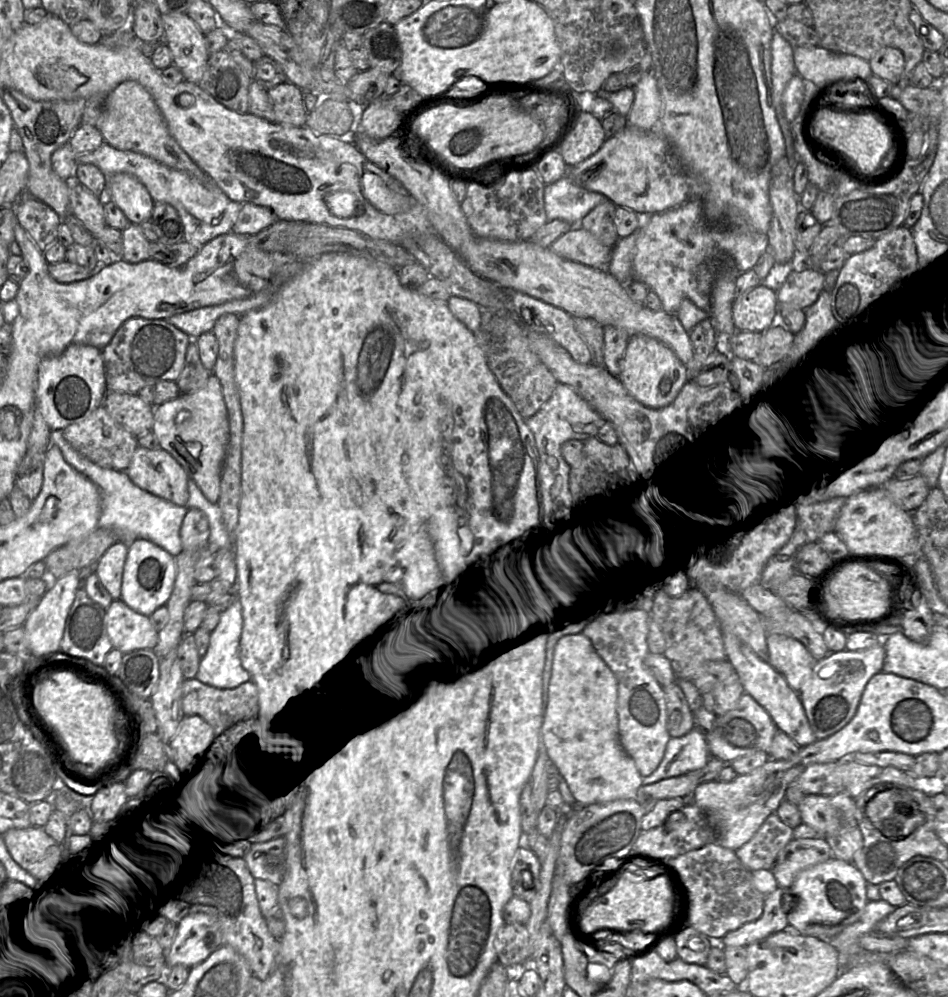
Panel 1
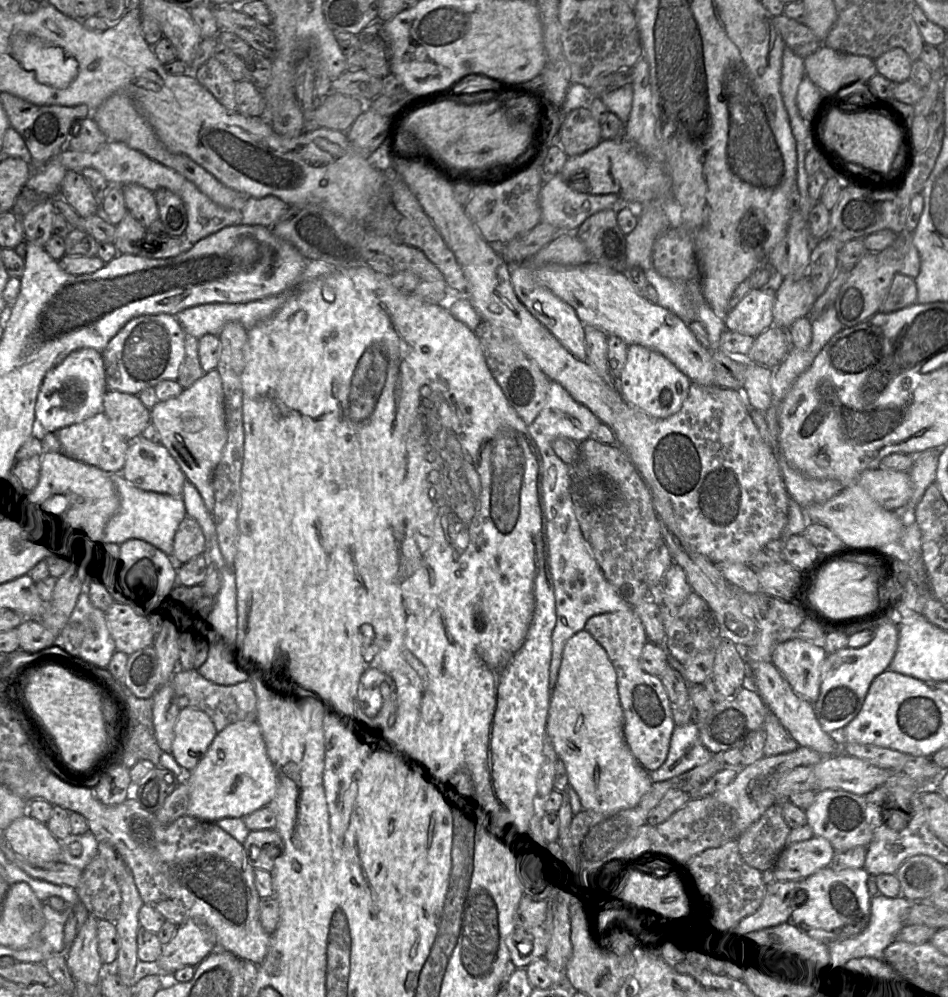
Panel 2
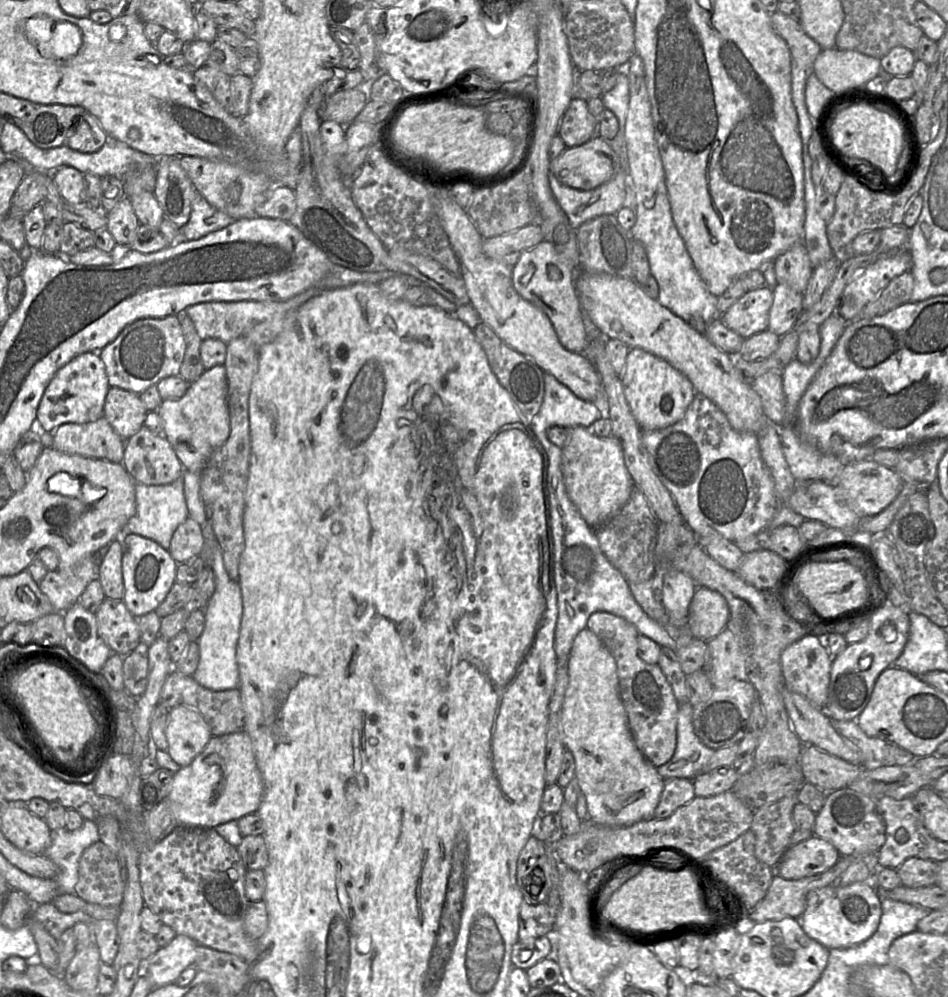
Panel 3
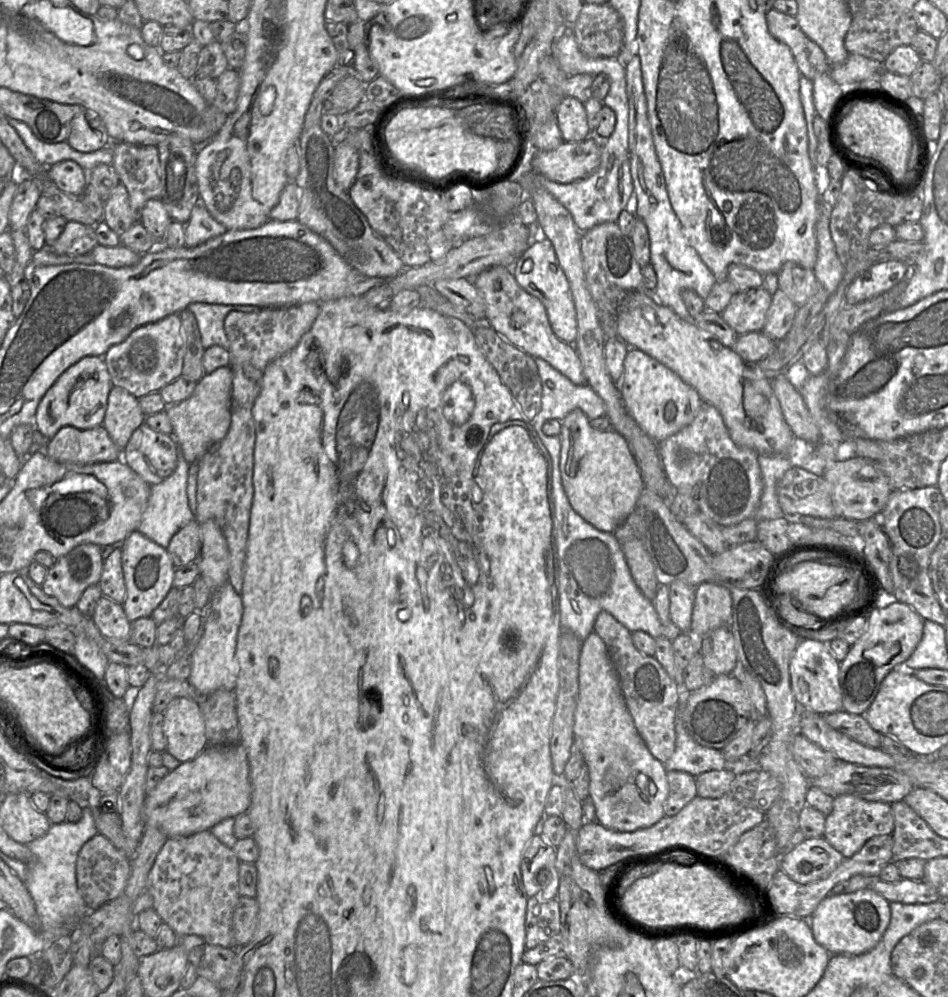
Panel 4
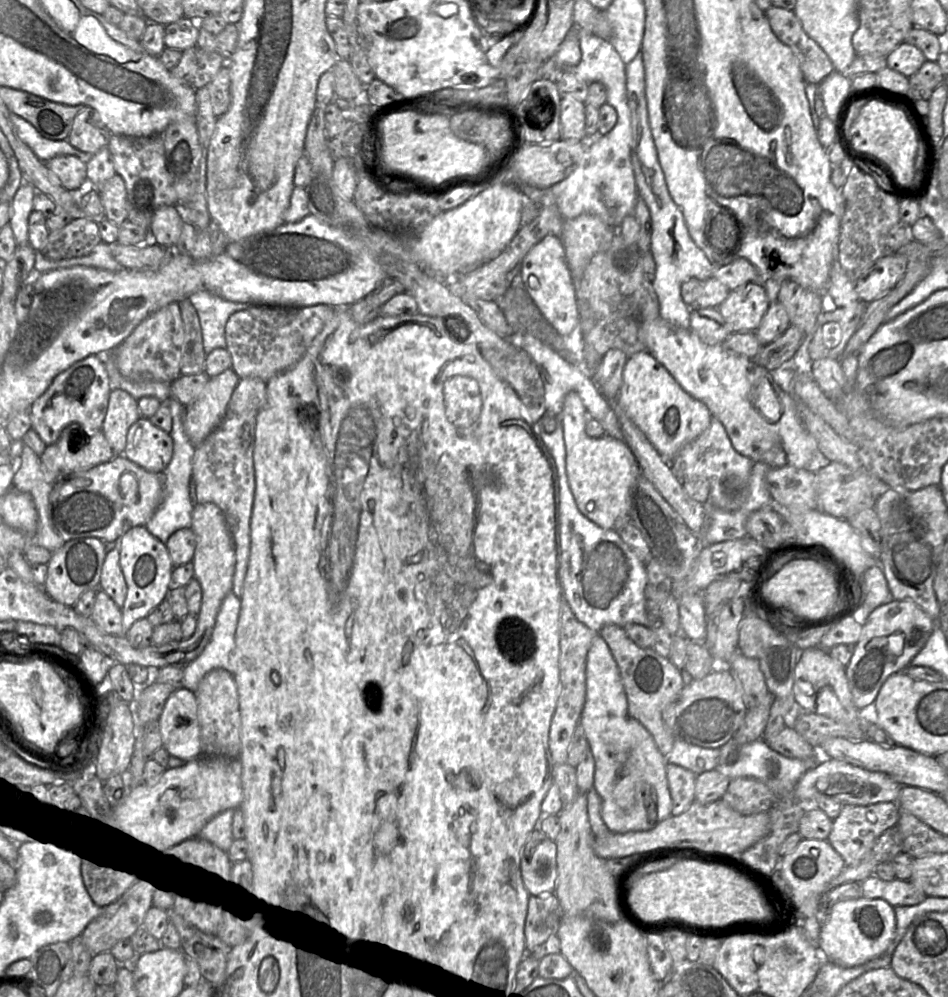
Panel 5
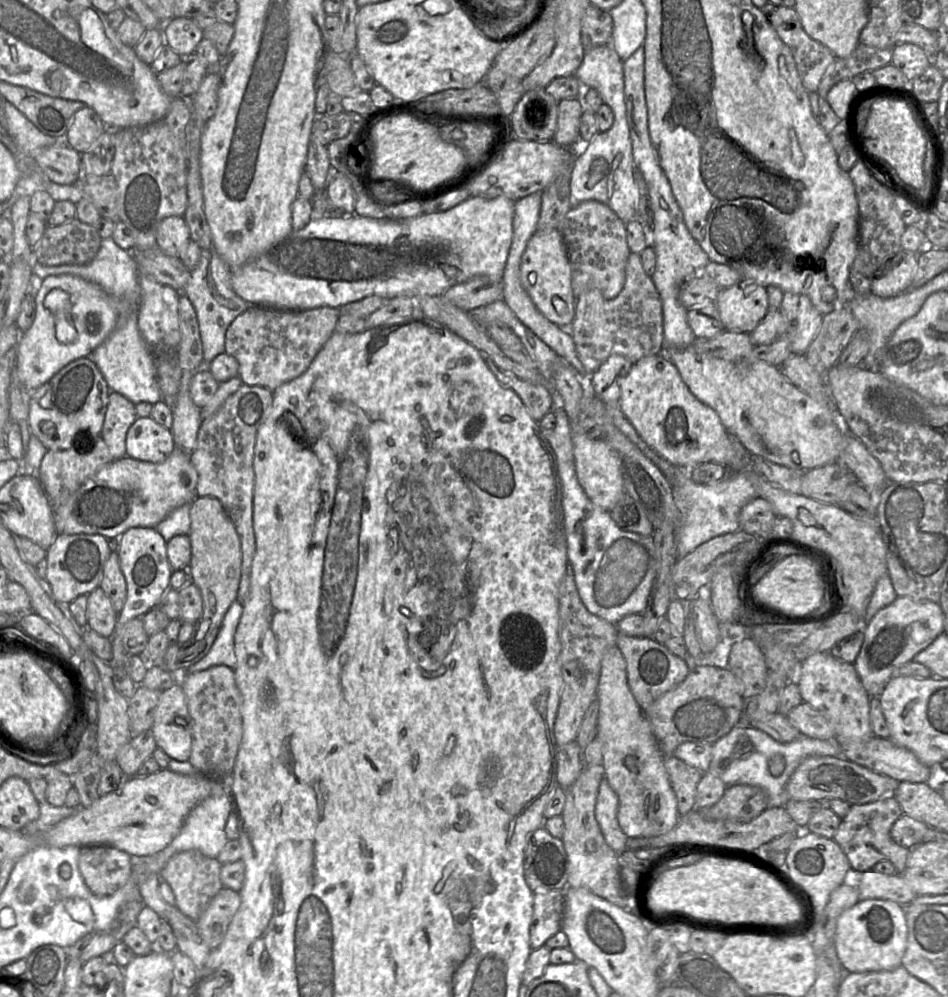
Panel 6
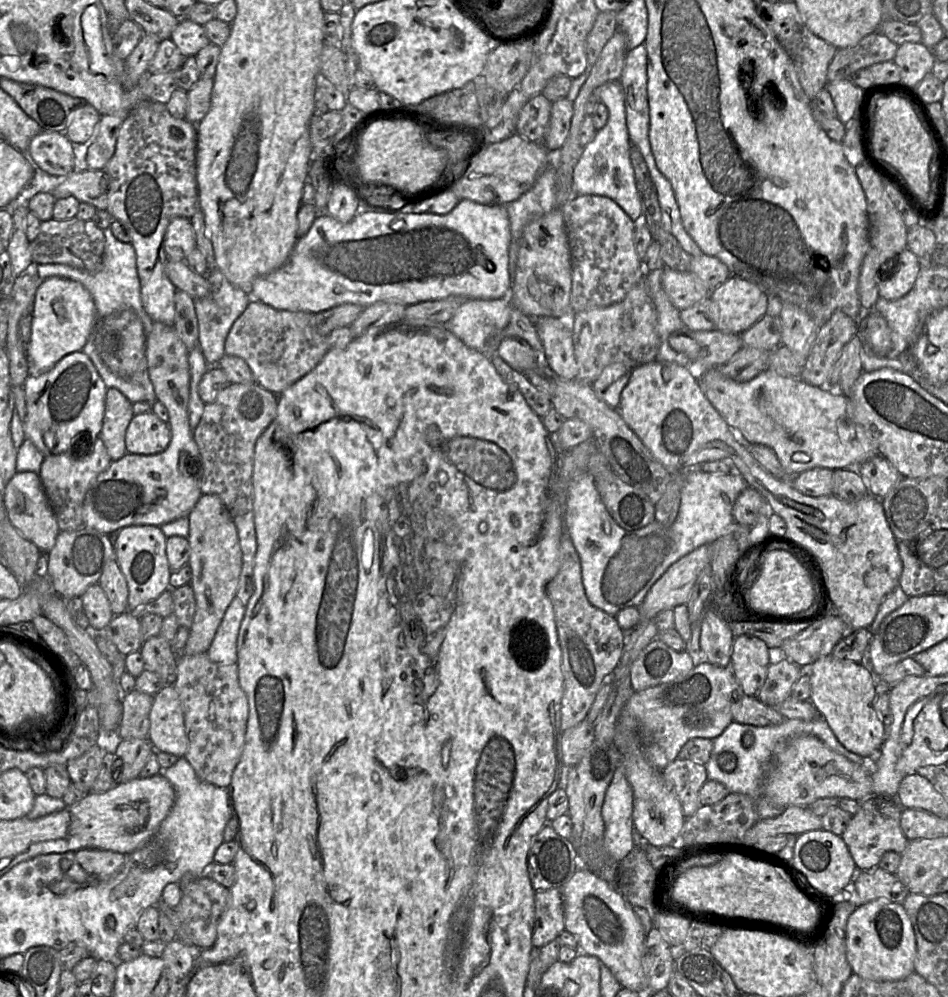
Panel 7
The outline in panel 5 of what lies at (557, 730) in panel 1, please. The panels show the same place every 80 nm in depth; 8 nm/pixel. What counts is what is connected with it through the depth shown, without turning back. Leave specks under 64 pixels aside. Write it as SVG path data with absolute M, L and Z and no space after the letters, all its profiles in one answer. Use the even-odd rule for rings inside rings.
M599 634L592 640L587 653L586 700L580 725L595 760L594 789L601 797L601 816L609 831L648 831L671 816L667 759L647 729L629 715L618 666Z

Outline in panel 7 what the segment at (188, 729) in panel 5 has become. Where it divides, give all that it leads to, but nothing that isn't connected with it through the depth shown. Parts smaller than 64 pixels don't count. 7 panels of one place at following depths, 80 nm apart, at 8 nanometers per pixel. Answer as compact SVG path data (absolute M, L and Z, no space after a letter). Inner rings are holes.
M166 686L153 696L149 722L147 738L153 749L184 757L188 737L182 706L173 686Z

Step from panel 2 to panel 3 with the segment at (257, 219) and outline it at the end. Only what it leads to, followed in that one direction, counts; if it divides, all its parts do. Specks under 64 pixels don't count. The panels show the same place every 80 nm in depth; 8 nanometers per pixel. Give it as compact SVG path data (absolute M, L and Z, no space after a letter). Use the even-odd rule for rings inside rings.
M281 185L275 186L267 199L255 209L256 217L288 221L296 210L294 190Z

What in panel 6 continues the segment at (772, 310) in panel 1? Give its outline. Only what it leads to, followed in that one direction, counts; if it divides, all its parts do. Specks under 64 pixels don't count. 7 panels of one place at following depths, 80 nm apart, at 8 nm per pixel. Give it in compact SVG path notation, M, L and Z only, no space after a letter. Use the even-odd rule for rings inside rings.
M755 282L721 288L715 300L725 330L751 333L769 310L766 288Z

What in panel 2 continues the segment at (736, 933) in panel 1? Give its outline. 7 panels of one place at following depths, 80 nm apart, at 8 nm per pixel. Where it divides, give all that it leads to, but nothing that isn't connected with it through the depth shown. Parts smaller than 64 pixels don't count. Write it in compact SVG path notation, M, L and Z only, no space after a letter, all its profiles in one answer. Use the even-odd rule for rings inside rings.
M774 881L766 885L766 891L760 907L735 926L742 936L772 926L791 922L794 911L794 894L801 891L800 881Z

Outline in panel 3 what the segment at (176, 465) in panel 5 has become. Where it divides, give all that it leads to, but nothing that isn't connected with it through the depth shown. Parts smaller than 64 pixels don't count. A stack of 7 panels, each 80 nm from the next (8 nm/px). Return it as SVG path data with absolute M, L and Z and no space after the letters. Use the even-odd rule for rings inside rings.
M183 474L172 483L166 485L146 486L140 483L135 483L135 504L136 511L134 516L129 519L121 531L120 538L116 538L116 540L121 540L122 544L122 537L125 537L129 534L136 534L150 539L159 544L163 549L168 550L175 529L188 517L188 511L183 492Z

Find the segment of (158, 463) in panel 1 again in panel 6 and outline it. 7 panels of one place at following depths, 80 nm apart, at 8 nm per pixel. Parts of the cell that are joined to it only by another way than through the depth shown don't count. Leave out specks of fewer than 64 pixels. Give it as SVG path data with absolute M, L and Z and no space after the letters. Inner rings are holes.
M151 416L137 417L128 429L126 455L130 458L161 463L174 448L175 443L171 429L158 424Z

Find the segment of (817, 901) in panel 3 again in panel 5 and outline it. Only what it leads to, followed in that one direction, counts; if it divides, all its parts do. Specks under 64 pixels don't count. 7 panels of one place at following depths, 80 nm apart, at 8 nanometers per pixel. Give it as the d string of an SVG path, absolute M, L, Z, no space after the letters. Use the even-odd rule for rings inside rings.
M861 897L840 901L834 904L821 927L819 938L819 952L825 961L834 962L842 967L862 965L886 951L895 934L894 908L882 899L868 899Z

